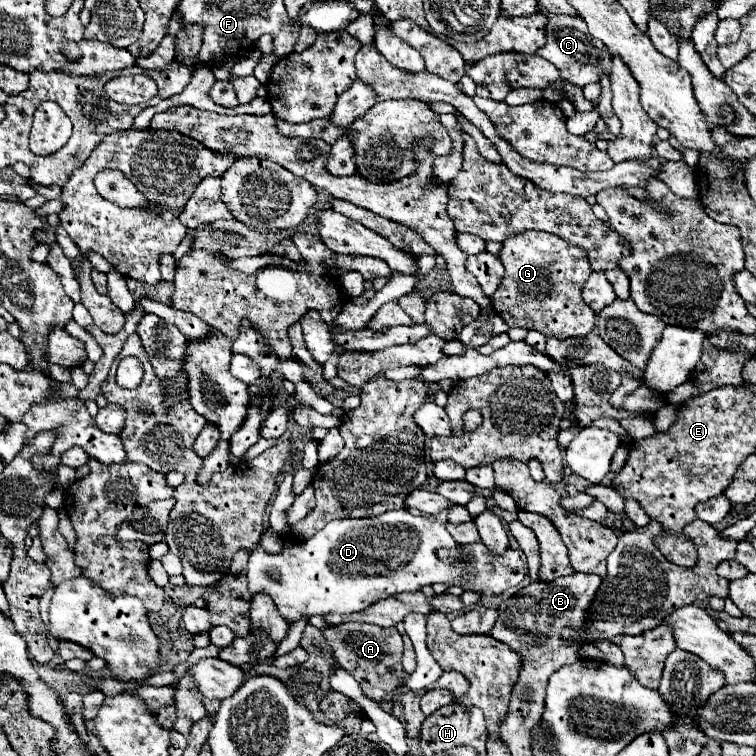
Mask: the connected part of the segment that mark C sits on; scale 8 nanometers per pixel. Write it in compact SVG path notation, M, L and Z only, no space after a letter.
M542 6L540 10L550 16L550 22L546 26L546 46L540 48L538 56L546 58L548 62L552 62L562 78L570 84L576 84L576 86L584 86L584 84L590 84L590 82L600 82L600 78L604 74L610 74L612 70L612 56L608 52L608 48L604 48L604 44L600 44L600 40L592 38L588 34L588 26L584 24L584 20L580 20L578 16L556 16L556 14L548 14Z

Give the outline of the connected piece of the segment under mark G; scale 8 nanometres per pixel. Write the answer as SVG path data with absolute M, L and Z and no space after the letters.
M528 230L502 242L500 260L506 268L506 274L500 288L492 296L492 306L506 324L538 330L560 340L586 336L592 332L596 314L582 300L582 288L592 274L584 250L574 248L550 232Z

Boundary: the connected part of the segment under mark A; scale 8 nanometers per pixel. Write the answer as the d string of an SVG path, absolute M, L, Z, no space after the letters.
M338 624L324 628L324 640L328 640L328 646L332 648L332 654L336 656L336 662L348 670L360 684L366 698L374 700L376 704L382 704L390 700L392 704L398 702L398 698L404 694L404 678L402 678L402 636L396 628L378 628L374 624Z

